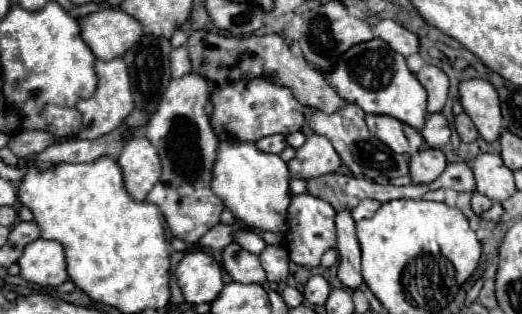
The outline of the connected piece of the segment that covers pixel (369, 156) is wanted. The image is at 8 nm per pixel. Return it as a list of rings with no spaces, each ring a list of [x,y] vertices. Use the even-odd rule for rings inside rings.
[[[346,104],[346,108],[342,108],[340,112],[334,114],[324,114],[324,112],[314,112],[310,118],[310,128],[316,134],[326,136],[334,150],[338,152],[340,160],[344,166],[350,168],[350,172],[356,178],[378,178],[378,176],[386,176],[386,178],[398,178],[398,176],[406,176],[408,174],[408,158],[404,154],[396,154],[392,152],[384,142],[380,142],[366,126],[364,122],[364,112],[354,106],[354,104]]]

